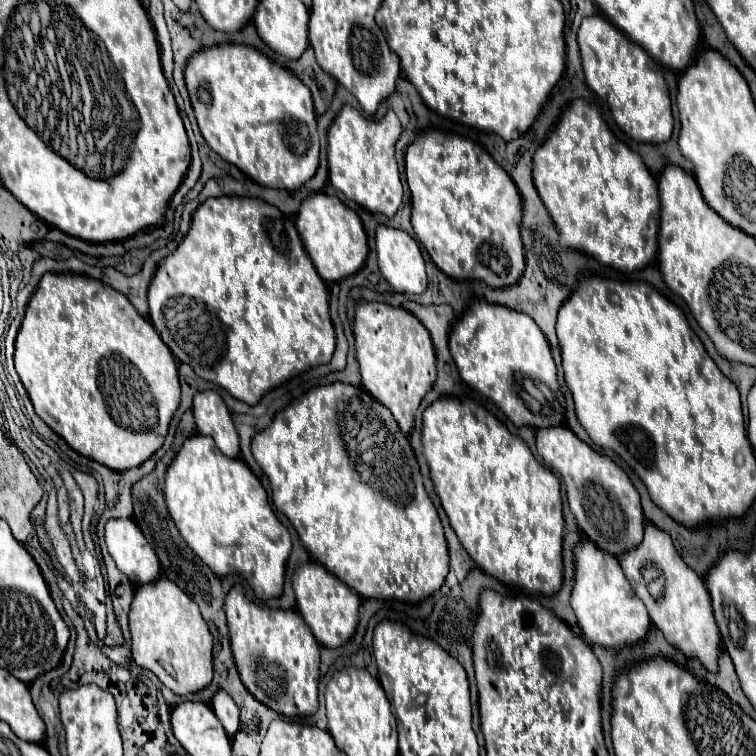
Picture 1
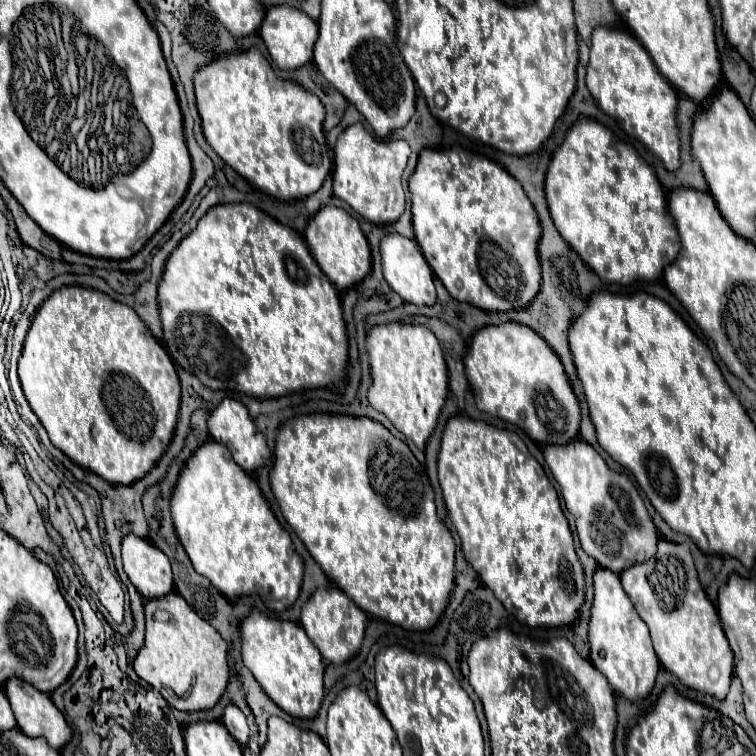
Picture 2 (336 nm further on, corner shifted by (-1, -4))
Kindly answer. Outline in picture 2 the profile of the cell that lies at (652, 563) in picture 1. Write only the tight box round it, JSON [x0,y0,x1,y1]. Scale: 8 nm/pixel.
[620,539,734,699]

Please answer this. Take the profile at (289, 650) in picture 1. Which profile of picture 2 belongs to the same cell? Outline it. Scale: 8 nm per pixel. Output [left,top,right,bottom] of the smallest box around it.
[240,607,324,719]

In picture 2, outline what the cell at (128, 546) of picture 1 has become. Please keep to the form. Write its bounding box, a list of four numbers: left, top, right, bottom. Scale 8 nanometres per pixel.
[122,535,174,599]

